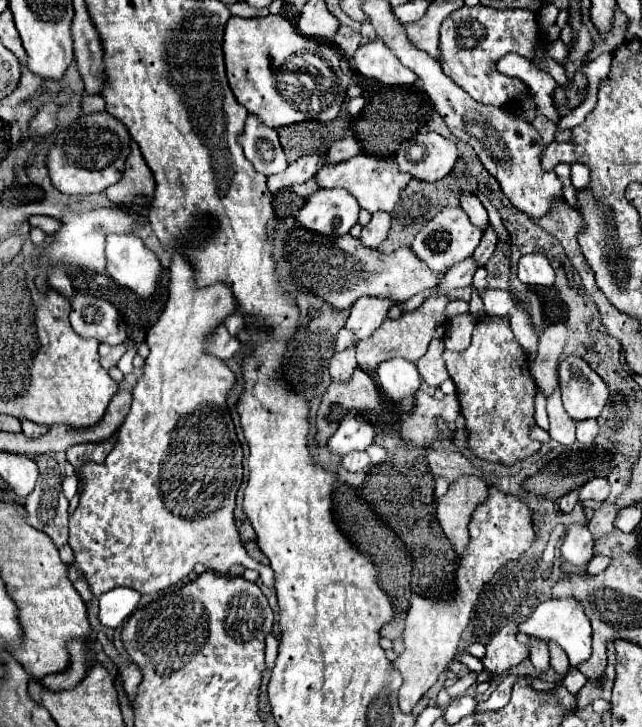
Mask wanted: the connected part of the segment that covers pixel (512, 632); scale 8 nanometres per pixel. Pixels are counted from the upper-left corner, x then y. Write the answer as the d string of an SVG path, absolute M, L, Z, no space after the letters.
M511 623L503 627L487 645L487 653L481 659L485 669L493 675L501 675L503 671L519 665L525 657L529 657L529 649L521 645L517 639L517 625Z

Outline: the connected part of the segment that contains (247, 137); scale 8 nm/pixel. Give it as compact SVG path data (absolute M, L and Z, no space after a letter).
M255 115L247 117L245 131L239 137L239 143L243 145L245 157L253 163L257 173L273 175L287 169L287 159L279 143L279 135L275 129L265 127Z

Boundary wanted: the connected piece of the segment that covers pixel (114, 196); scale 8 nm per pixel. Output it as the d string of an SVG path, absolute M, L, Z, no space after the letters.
M131 143L131 155L127 157L123 179L109 187L105 193L111 203L133 203L133 195L149 195L151 201L153 191L155 191L153 173L147 167L139 147Z

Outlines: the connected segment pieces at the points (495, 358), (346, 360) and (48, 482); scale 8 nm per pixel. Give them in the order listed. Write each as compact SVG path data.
M485 317L477 321L471 345L463 353L449 353L445 363L465 417L467 449L473 455L513 465L541 449L541 441L531 439L537 385L529 373L525 349L511 331L509 317Z
M345 349L345 351L335 353L331 359L331 365L329 365L329 373L331 373L333 381L347 381L355 369L357 369L355 349Z
M41 469L37 479L37 487L29 493L25 501L27 521L43 531L55 547L67 545L67 507L69 501L61 493L61 481L65 471L63 469Z

